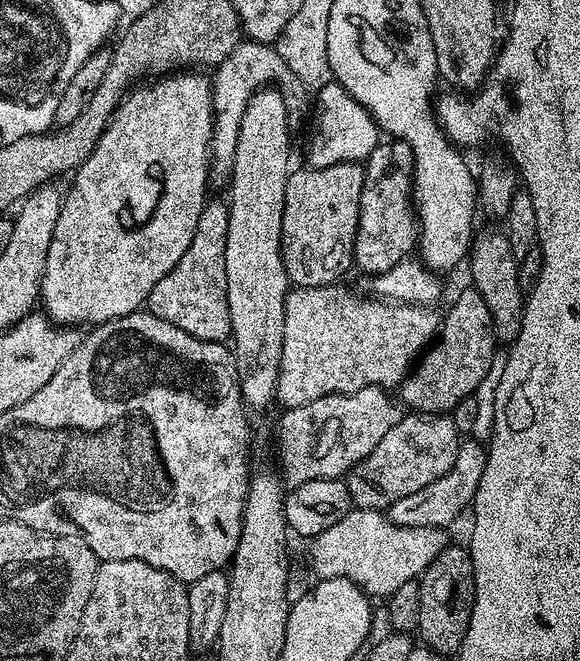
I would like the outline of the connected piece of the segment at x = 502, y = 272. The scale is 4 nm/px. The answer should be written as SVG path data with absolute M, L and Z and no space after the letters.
M507 235L480 236L473 239L470 249L472 260L472 280L476 292L482 294L486 306L490 310L492 328L496 331L496 339L501 345L511 346L522 330L524 317L525 293L518 286L518 261L511 253Z

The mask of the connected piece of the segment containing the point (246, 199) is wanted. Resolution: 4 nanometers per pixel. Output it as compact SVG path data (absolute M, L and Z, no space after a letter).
M261 90L250 98L242 114L238 142L232 159L232 193L226 196L228 229L226 230L226 294L232 323L230 347L236 360L241 397L249 405L264 404L273 399L275 380L284 337L284 299L290 291L284 259L280 253L282 214L286 202L288 168L288 104L280 90Z

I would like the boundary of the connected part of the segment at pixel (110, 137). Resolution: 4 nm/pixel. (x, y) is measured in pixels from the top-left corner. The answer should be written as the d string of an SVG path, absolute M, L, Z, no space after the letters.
M168 74L152 82L156 84L145 83L140 86L145 86L145 88L137 87L135 90L129 91L121 99L119 108L108 121L108 127L104 129L102 138L96 149L90 154L90 158L86 158L86 162L82 162L71 177L72 185L69 186L68 193L66 191L63 193L60 201L58 222L52 231L50 250L46 254L46 266L40 279L39 299L42 301L42 308L44 304L43 311L48 319L57 325L88 324L87 326L95 326L131 312L141 311L142 305L154 290L154 286L158 286L158 282L162 282L162 278L166 278L166 274L170 274L170 270L174 270L174 266L178 266L182 254L186 254L186 250L194 238L194 230L198 226L198 214L202 214L206 203L204 191L208 188L208 180L210 181L210 141L212 139L210 84L207 79L203 80L200 76L192 75L196 74Z

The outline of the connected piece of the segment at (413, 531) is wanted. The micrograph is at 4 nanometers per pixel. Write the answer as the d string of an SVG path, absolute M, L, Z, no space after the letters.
M353 507L341 521L336 522L330 526L330 529L323 531L311 541L310 554L319 579L342 577L354 582L362 592L371 597L388 598L406 582L417 581L423 575L430 562L434 562L434 558L438 558L438 554L442 554L442 550L449 547L448 534L443 528L402 527L401 524L389 520L379 509Z

